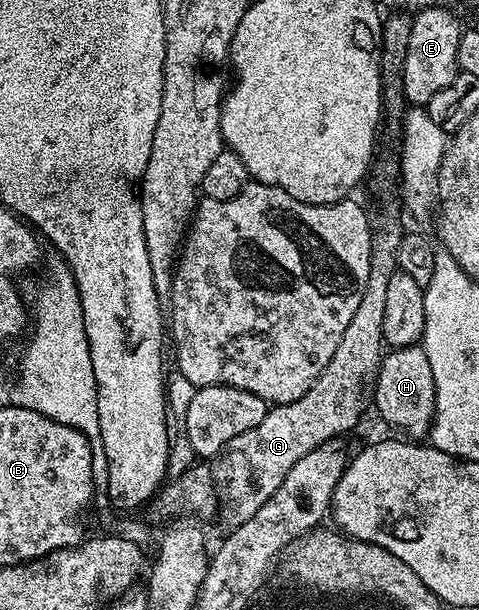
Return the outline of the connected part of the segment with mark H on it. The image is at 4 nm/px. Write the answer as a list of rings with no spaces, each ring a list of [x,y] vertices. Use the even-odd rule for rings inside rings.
[[[420,344],[393,348],[383,353],[378,375],[374,377],[374,406],[390,426],[403,430],[410,440],[422,440],[429,435],[436,408],[436,380],[432,380],[432,364],[428,364],[426,349]]]

